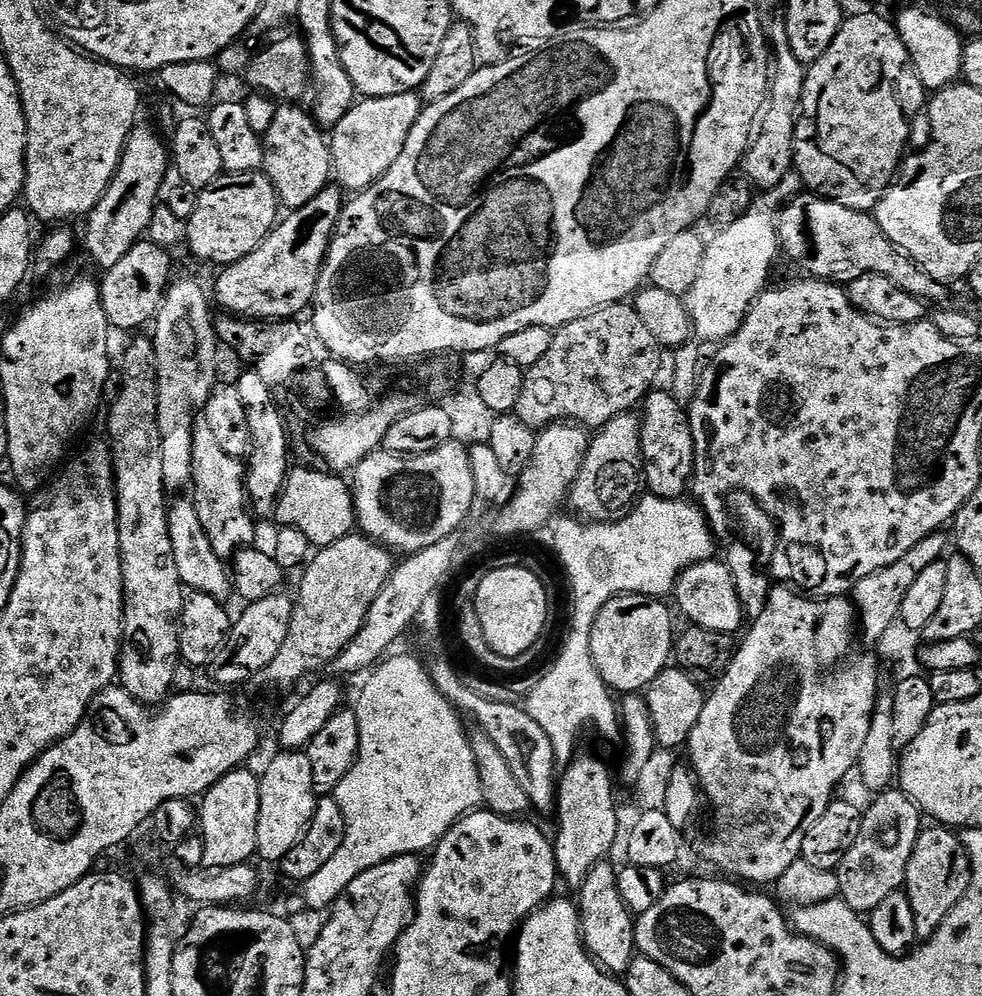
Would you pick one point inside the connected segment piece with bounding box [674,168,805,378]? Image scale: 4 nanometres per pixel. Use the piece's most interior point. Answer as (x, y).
(737, 260)

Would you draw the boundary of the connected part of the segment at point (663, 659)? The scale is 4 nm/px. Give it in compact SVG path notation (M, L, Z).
M630 593L610 598L598 610L590 630L590 654L598 674L613 693L639 693L669 667L674 656L673 609L664 603L654 596Z

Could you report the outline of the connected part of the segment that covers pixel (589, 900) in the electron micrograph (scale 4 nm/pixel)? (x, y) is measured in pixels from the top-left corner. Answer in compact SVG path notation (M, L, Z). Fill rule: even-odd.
M608 862L595 864L578 888L578 911L580 934L592 959L609 973L623 974L634 959L634 920L619 892L617 875L617 869L612 869Z

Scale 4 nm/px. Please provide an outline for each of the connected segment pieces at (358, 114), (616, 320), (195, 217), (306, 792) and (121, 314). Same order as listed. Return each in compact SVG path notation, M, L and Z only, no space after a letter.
M415 91L394 94L393 96L369 96L353 104L351 110L330 132L332 171L339 187L348 192L350 190L354 192L353 194L360 194L368 189L380 176L384 175L389 166L398 158L398 154L402 150L402 146L421 111L422 100Z
M617 302L615 304L606 304L597 307L595 312L587 312L582 318L571 320L568 324L563 324L555 329L552 334L552 341L546 350L543 359L539 363L533 364L523 373L521 388L515 397L514 415L526 425L533 429L539 430L553 422L575 422L577 425L583 426L588 430L601 429L603 424L608 423L616 416L620 416L632 410L637 404L648 394L653 387L652 379L656 376L656 351L658 345L654 334L650 334L650 330L646 330L646 322L642 322L642 318L638 315L635 307L628 302Z
M263 171L224 172L213 184L199 189L194 212L186 219L186 247L200 260L224 260L233 262L250 254L266 238L278 223L278 197L276 188Z
M280 750L260 776L260 805L256 850L259 859L279 862L302 838L314 818L318 793L314 774L310 774L310 758L304 750Z
M138 242L134 245L134 247L132 249L130 249L128 251L128 253L126 255L124 255L122 257L122 259L120 259L118 261L118 263L115 266L113 266L110 269L107 269L107 271L105 271L103 273L104 280L101 279L99 281L100 301L102 302L102 310L106 310L106 318L108 319L108 323L109 323L109 325L111 325L111 327L113 329L116 329L116 328L136 328L136 329L132 329L132 330L140 330L140 329L143 329L143 328L140 328L140 327L142 327L144 323L147 322L147 324L148 324L149 321L151 321L153 319L153 316L154 316L154 300L152 302L152 296L155 296L155 298L159 297L161 295L161 293L163 293L165 291L166 285L169 283L169 280L170 280L170 277L168 278L168 255L169 255L169 253L167 251L165 251L165 249L161 248L160 246L158 246L154 243Z

